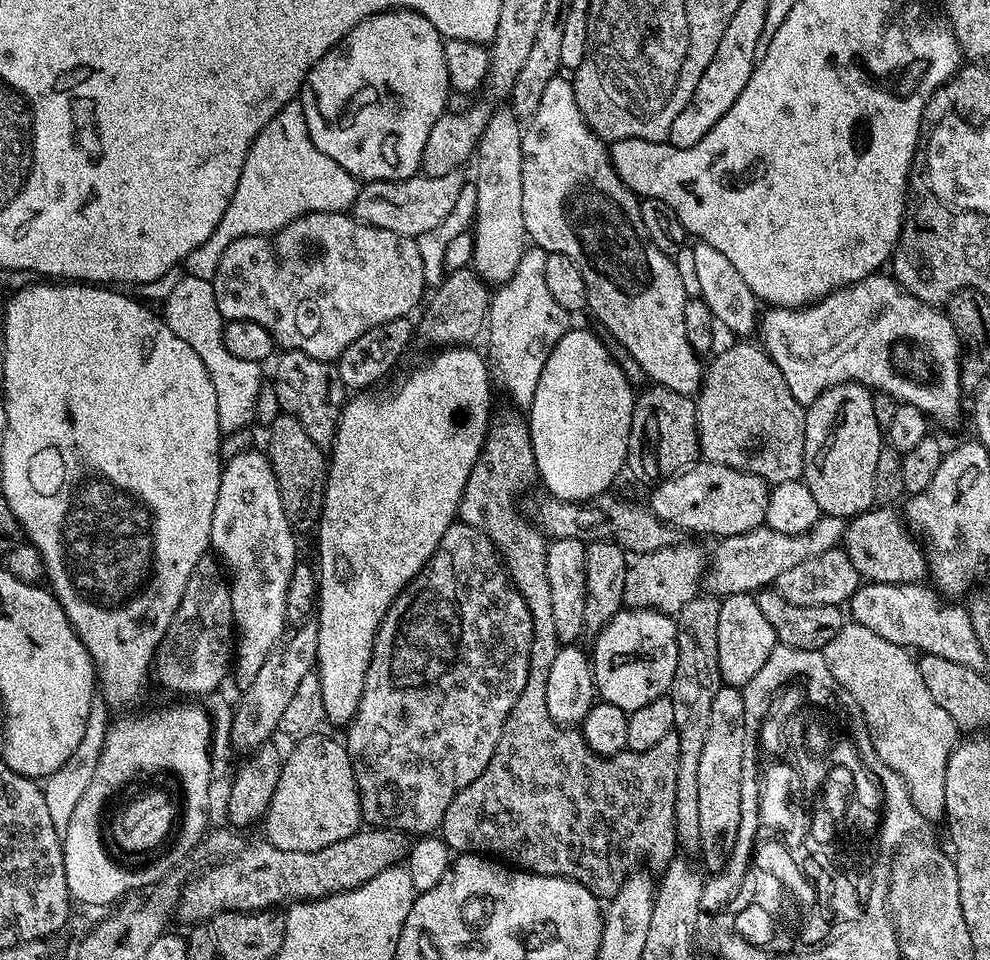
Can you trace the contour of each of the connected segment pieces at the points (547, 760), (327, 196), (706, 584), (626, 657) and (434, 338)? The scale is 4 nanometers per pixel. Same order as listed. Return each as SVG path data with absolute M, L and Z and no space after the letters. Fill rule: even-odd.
M497 411L491 417L480 457L474 462L474 470L470 470L470 478L466 478L458 516L463 523L474 526L490 538L504 561L512 587L522 594L526 606L532 611L530 670L526 674L526 686L522 686L522 694L518 694L518 702L514 702L514 710L510 710L502 726L502 738L498 738L498 746L494 746L494 758L490 758L486 770L482 770L482 774L478 774L478 778L463 788L450 806L446 806L439 831L453 853L487 854L526 872L573 880L586 886L586 890L598 898L611 898L618 894L624 879L635 873L643 860L650 867L663 870L670 861L677 859L674 794L678 786L678 734L673 730L656 745L650 746L650 750L625 750L613 756L599 756L590 750L583 731L550 718L550 710L546 710L546 682L550 678L550 666L562 645L558 630L554 630L550 578L546 578L549 541L516 505L516 499L523 494L524 488L532 483L535 485L538 477L527 419L519 411L511 411Z
M293 102L282 106L270 122L254 138L254 142L248 147L246 162L242 166L242 174L238 178L238 186L234 186L234 194L230 198L230 206L226 206L226 214L222 214L222 222L214 228L214 234L198 246L185 258L182 265L183 271L194 278L202 278L212 281L214 274L218 270L218 261L222 258L226 246L243 236L268 236L272 232L282 230L290 222L294 222L299 216L305 216L311 212L348 212L354 201L358 198L361 181L355 176L342 170L334 158L326 158L318 146L310 138L310 130L306 126L306 114L304 107Z
M821 515L820 520L814 522L814 526L810 526L808 532L803 532L797 536L794 534L778 534L778 530L761 526L737 536L723 537L717 543L720 545L713 552L710 552L710 563L707 565L702 577L703 587L711 595L723 598L725 596L733 596L734 594L742 594L743 592L755 594L761 588L775 585L778 574L783 574L785 570L791 570L792 567L798 566L798 562L806 562L806 558L818 558L818 554L837 547L843 541L845 523L845 517Z
M649 608L621 610L601 632L595 633L596 649L591 649L592 679L599 699L605 704L618 706L623 712L638 710L646 702L665 695L672 687L674 670L678 666L678 642L676 641L676 621L671 615L652 612Z
M469 266L449 271L441 282L431 289L419 313L418 332L428 344L435 346L468 346L476 335L486 328L490 303L490 288L484 278ZM428 304L428 305L427 305ZM424 312L424 313L423 313Z

